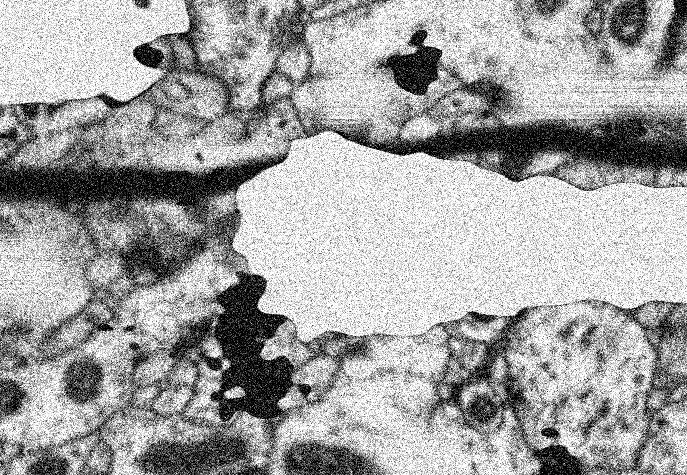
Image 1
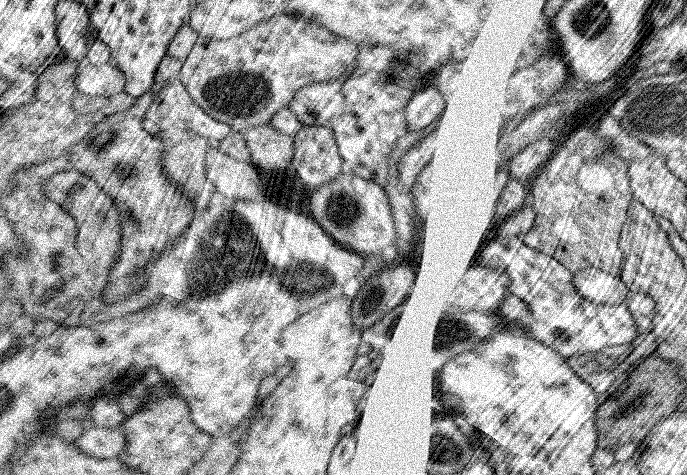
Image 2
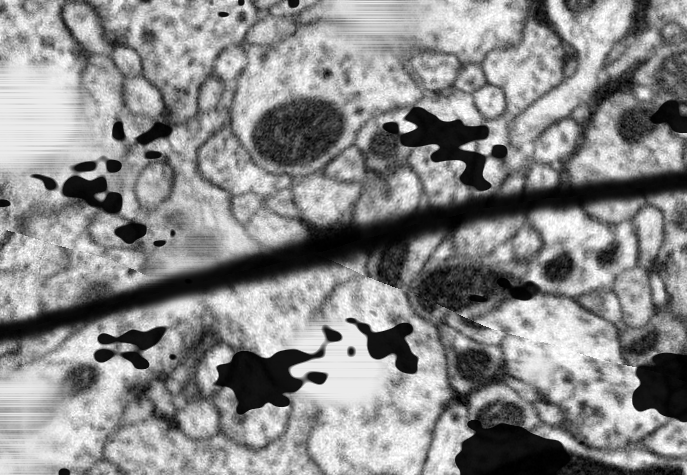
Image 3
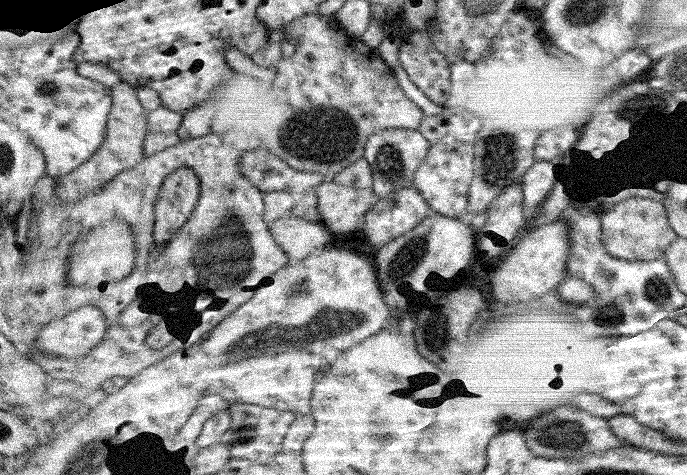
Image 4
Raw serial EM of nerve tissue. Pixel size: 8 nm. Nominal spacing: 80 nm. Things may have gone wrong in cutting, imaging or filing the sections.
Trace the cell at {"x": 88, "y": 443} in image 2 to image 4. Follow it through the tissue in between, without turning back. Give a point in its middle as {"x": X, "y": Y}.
{"x": 212, "y": 459}

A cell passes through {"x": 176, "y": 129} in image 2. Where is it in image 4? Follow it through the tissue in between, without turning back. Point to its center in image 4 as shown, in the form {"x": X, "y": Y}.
{"x": 270, "y": 173}

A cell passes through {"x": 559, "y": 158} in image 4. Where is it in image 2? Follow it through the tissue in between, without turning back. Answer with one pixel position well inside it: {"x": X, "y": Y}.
{"x": 526, "y": 166}

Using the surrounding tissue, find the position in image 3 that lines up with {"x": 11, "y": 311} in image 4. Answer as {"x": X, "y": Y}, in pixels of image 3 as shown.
{"x": 38, "y": 268}

